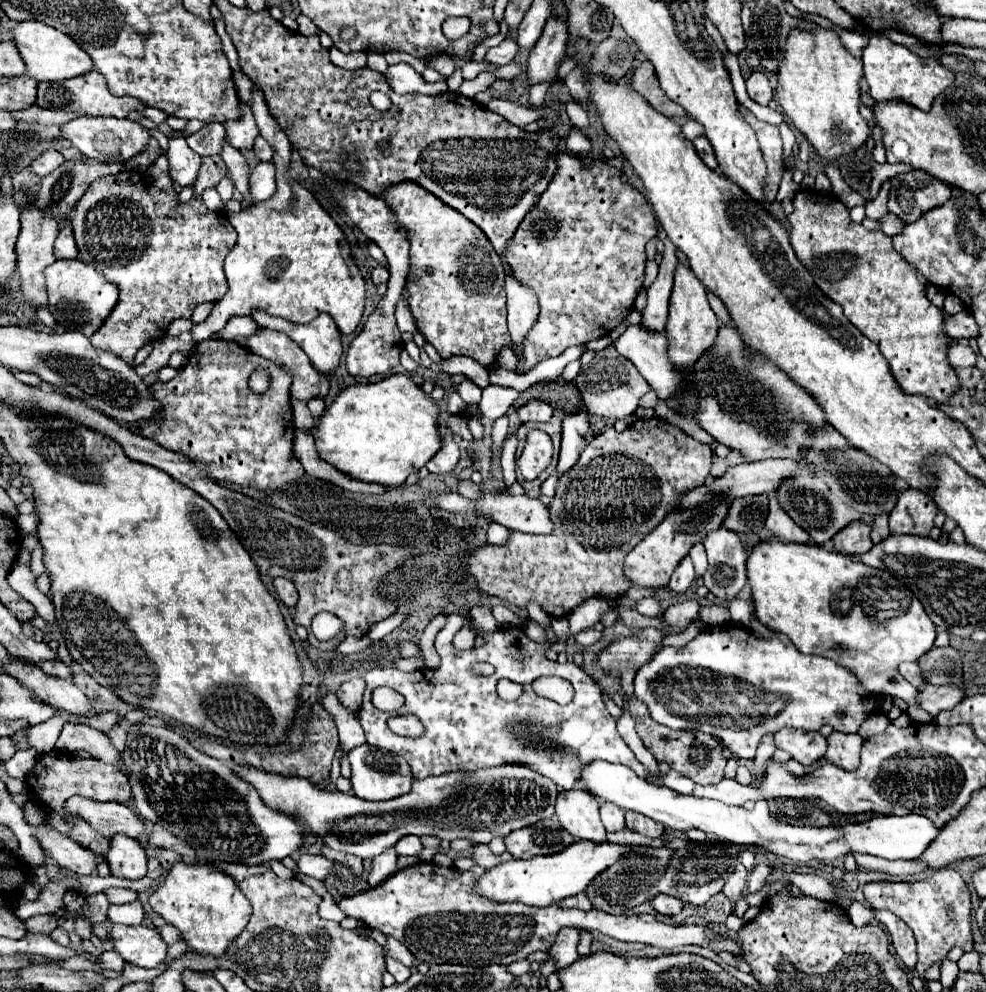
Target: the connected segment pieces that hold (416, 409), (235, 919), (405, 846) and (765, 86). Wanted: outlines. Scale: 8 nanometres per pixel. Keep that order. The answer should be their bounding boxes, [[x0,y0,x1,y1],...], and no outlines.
[[313,374,441,486],[149,862,251,956],[395,836,423,856],[747,70,773,106]]

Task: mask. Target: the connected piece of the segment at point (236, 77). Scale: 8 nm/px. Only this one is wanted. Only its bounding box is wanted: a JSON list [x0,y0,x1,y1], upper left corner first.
[233,69,254,106]

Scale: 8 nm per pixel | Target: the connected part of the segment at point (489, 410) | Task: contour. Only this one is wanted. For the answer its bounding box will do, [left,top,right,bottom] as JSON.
[479,386,519,420]

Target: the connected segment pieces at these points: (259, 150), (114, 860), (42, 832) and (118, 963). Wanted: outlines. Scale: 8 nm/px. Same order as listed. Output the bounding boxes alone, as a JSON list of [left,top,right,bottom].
[[253,136,273,162],[105,834,147,880],[33,822,97,874],[97,950,125,974]]

